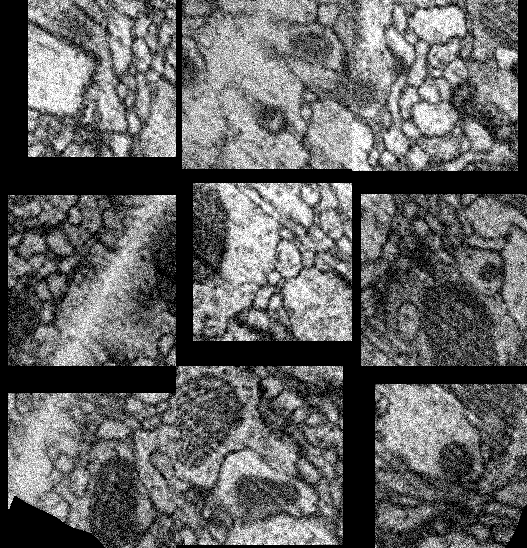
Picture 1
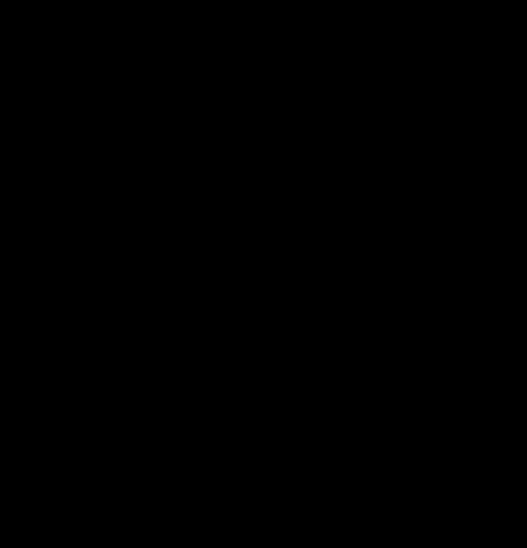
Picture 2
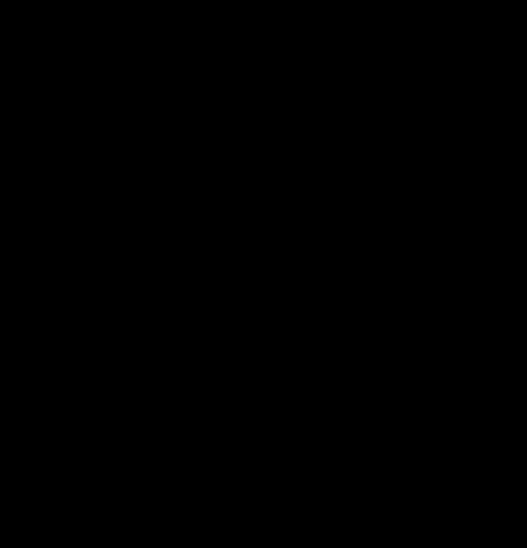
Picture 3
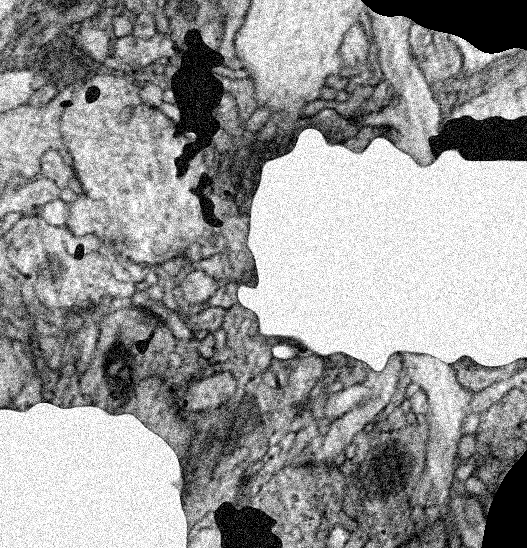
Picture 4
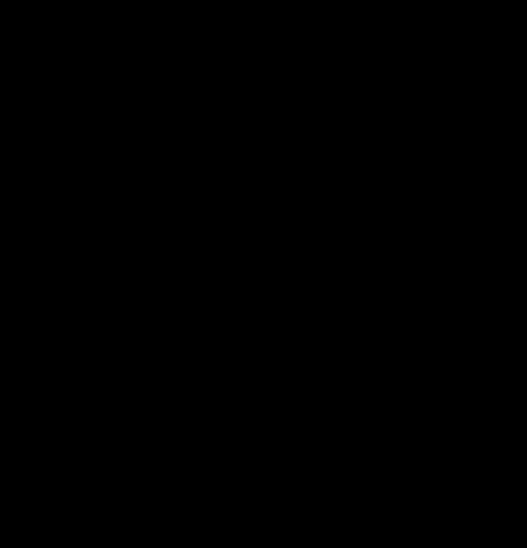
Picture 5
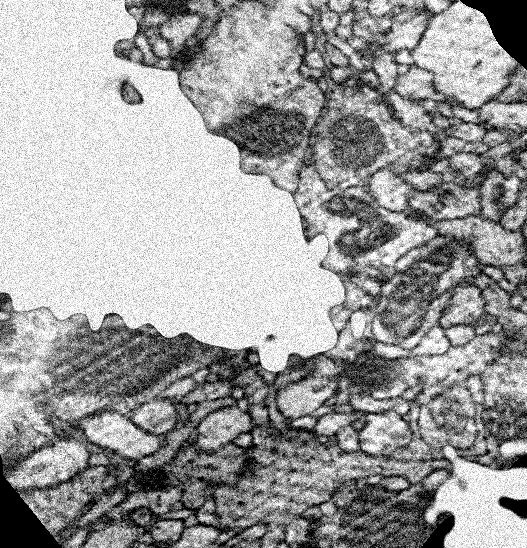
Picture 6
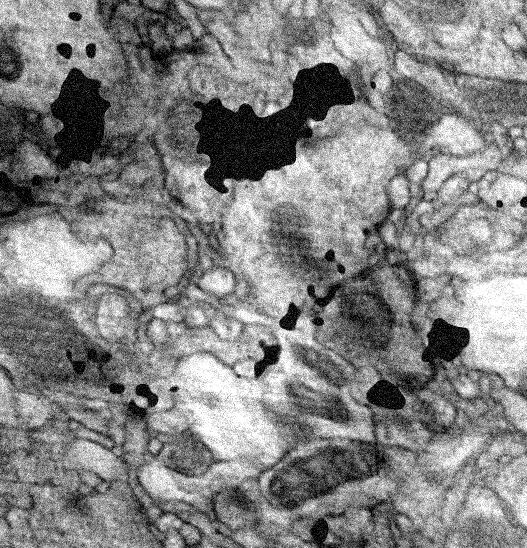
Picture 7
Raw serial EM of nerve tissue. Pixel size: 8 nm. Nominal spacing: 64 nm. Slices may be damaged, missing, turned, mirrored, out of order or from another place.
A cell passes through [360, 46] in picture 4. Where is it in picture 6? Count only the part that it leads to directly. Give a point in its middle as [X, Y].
[472, 132]

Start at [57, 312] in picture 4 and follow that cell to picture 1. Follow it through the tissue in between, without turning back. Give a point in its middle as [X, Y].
[285, 402]

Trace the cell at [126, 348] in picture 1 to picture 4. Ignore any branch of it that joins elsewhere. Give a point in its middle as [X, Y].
[154, 185]

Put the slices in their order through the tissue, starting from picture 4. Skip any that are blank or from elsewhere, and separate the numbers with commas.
4, 7, 6, 1

